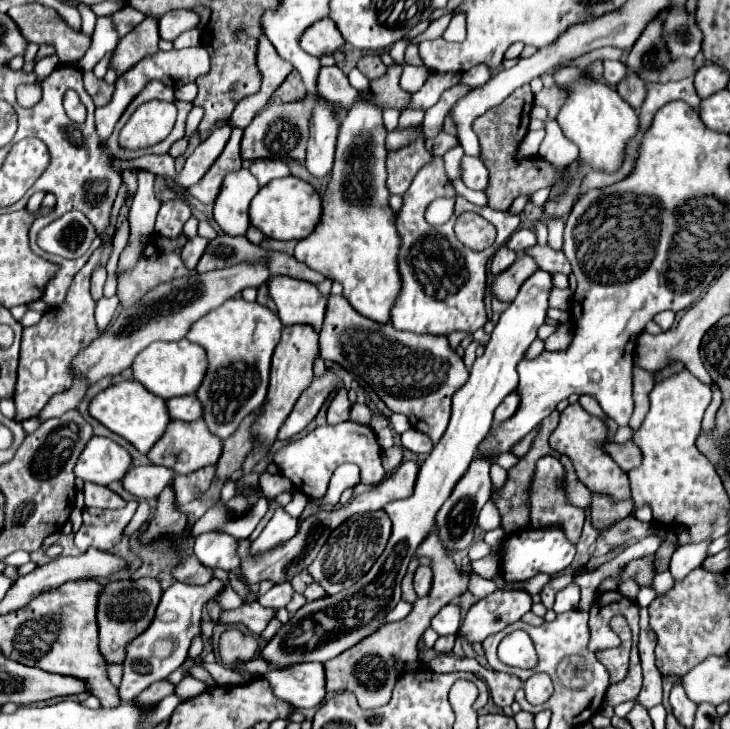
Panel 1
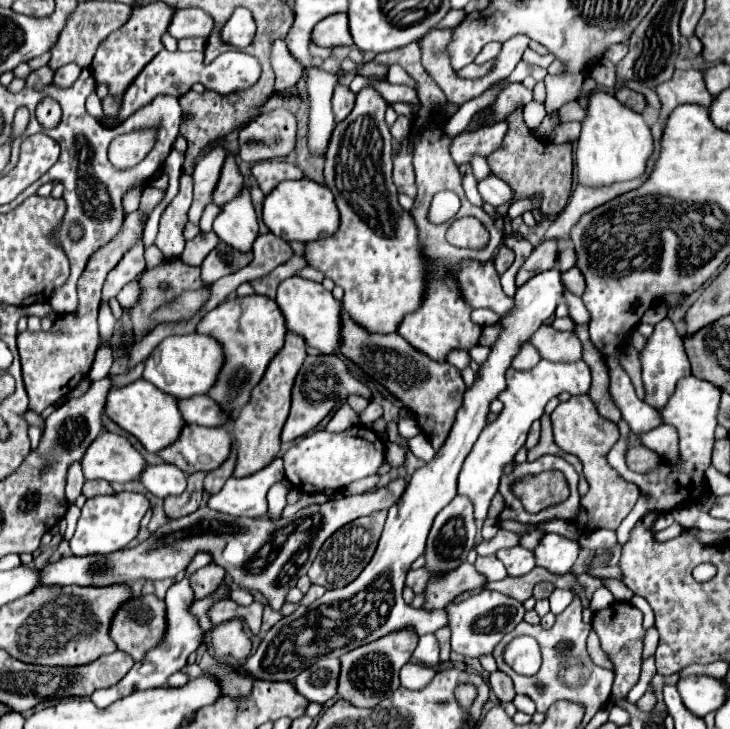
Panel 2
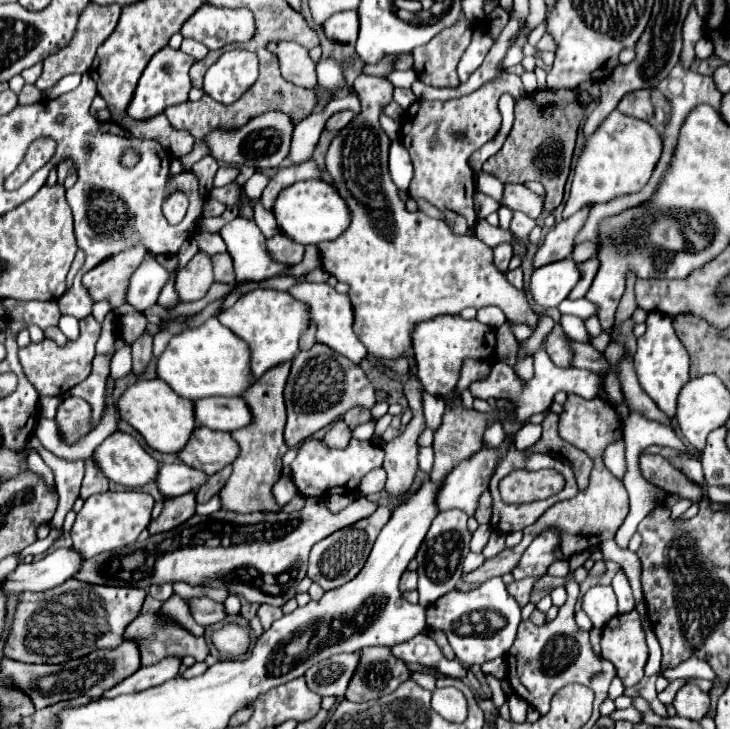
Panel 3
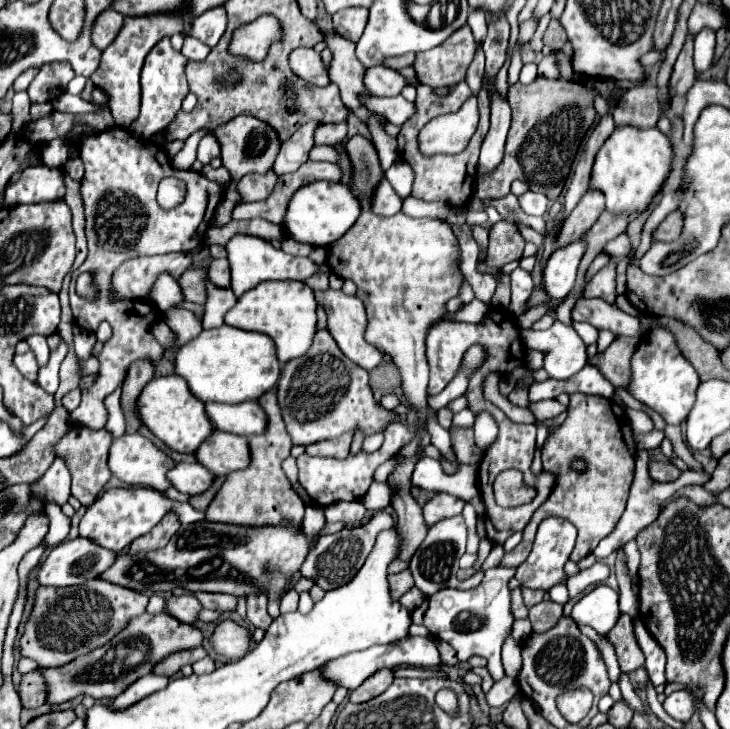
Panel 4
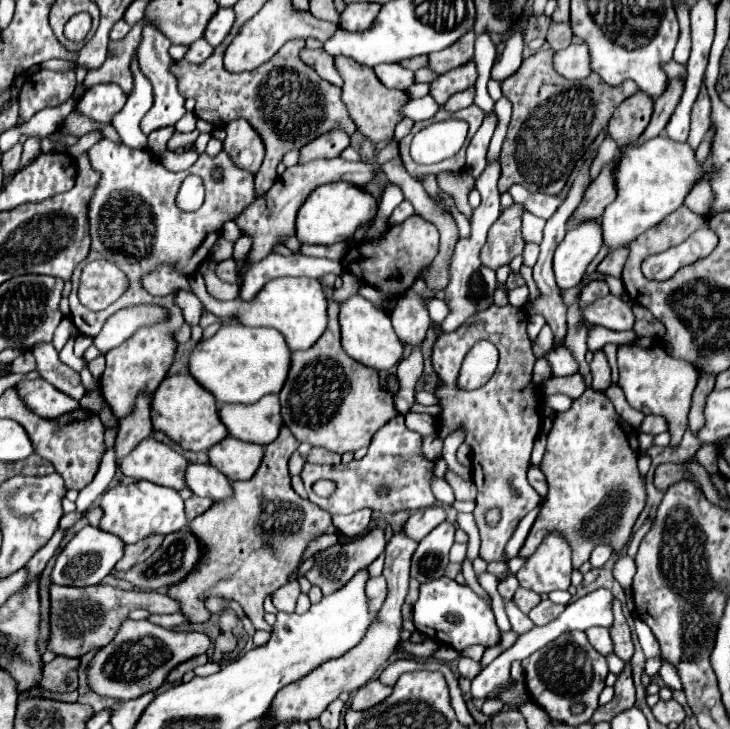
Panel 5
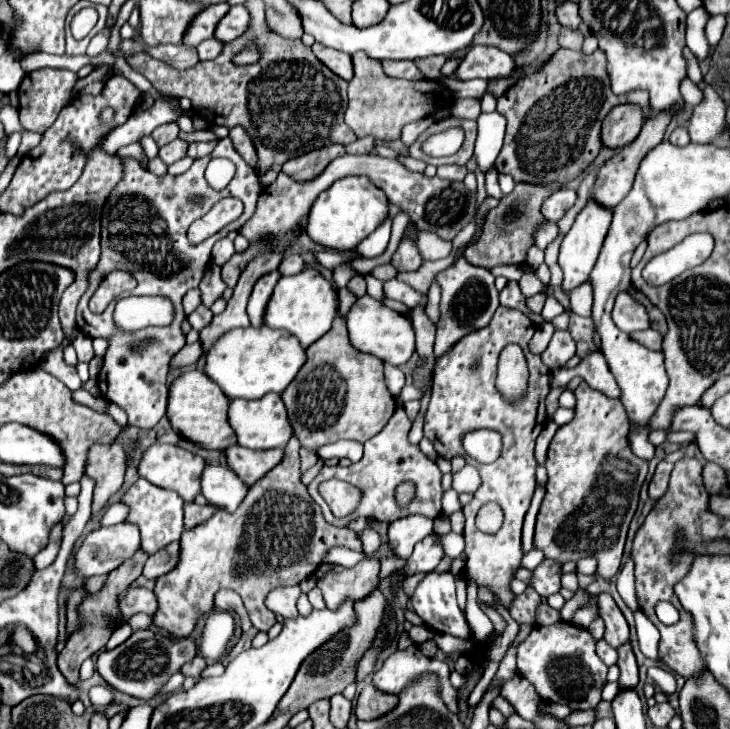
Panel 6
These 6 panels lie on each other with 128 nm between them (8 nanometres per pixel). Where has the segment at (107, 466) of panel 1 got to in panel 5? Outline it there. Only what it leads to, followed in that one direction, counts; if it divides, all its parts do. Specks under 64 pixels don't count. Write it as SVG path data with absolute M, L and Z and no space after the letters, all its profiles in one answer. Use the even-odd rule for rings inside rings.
M154 438L142 440L124 460L118 460L124 476L132 480L148 480L174 490L186 488L186 468L190 462L168 444Z

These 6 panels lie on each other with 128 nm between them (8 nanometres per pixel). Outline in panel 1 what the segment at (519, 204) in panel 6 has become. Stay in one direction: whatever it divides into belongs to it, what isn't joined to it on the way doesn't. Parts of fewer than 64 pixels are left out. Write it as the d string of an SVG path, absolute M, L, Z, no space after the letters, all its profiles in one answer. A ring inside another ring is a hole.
M502 246L502 248L494 254L494 258L492 258L490 272L492 272L494 276L498 276L498 274L504 272L514 260L516 260L516 252L512 252L508 246Z

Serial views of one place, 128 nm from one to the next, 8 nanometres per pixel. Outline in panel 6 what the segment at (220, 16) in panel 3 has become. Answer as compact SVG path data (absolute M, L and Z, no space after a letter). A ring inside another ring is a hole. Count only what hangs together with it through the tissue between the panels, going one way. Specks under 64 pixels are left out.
M232 6L230 12L218 22L214 36L222 42L232 42L250 26L250 12L244 6Z

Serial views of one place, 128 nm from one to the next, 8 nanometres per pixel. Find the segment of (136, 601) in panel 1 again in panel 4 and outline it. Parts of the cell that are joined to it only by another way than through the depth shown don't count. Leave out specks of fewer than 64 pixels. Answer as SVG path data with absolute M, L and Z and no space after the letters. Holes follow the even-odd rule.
M196 648L192 652L176 652L172 656L168 656L168 660L162 660L160 664L156 664L154 674L158 676L174 676L176 672L180 672L180 668L184 664L194 664L198 660L202 660L206 656L204 648Z

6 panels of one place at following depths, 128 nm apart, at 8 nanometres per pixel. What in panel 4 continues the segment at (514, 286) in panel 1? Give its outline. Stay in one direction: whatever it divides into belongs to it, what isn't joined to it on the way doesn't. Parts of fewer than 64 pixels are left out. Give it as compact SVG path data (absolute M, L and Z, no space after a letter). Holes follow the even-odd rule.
M590 188L584 194L584 200L580 200L580 204L572 210L570 218L564 220L556 246L564 246L584 238L584 234L590 230L590 226L598 220L602 212L604 212L604 196L600 190Z

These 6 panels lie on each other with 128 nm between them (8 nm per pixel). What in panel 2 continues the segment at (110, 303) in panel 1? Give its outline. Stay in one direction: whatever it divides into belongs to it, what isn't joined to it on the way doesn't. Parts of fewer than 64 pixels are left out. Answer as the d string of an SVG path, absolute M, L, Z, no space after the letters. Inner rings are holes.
M134 278L132 282L128 282L122 290L120 290L120 294L116 296L116 300L120 302L120 306L124 308L124 310L128 310L128 308L132 308L134 304L138 304L140 302L140 296L142 296L142 284L140 284L140 280L138 278ZM101 340L94 362L91 366L89 377L92 381L101 380L109 374L110 368L113 364L113 349L108 342Z

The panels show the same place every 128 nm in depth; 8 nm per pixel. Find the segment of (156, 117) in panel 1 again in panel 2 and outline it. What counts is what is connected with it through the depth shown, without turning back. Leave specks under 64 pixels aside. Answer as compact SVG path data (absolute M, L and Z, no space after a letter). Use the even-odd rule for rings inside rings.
M148 130L122 134L114 138L110 144L110 162L116 168L132 168L146 158L154 142L156 142L156 134Z

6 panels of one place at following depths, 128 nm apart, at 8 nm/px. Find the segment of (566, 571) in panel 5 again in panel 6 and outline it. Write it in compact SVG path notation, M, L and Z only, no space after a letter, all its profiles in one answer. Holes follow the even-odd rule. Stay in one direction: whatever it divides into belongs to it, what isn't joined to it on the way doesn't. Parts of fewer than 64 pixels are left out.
M546 558L536 570L534 570L534 580L532 580L532 588L542 596L548 598L550 594L556 594L560 590L560 562Z

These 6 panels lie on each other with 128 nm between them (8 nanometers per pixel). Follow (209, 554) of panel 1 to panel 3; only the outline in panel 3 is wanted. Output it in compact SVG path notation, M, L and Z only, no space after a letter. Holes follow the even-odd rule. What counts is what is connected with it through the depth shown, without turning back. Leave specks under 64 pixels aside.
M168 658L162 660L162 664L154 664L154 666L142 666L136 674L132 674L130 678L126 678L124 682L120 682L118 686L114 686L112 690L104 692L104 696L120 696L120 694L136 694L142 692L146 688L154 688L164 684L170 678L178 676L178 668L180 668L180 660L176 658Z

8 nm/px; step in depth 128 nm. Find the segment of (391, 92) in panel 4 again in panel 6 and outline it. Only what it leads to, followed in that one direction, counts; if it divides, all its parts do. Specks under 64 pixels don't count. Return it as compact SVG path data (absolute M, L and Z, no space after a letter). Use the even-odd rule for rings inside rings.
M384 60L384 72L392 78L406 78L406 80L420 80L420 70L412 60Z

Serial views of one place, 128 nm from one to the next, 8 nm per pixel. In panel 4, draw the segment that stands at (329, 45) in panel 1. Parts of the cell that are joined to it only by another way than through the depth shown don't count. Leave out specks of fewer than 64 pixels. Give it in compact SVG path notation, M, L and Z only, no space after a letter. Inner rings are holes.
M344 8L344 10L336 12L332 18L334 18L336 32L340 32L342 36L348 36L348 40L356 42L366 28L368 8Z

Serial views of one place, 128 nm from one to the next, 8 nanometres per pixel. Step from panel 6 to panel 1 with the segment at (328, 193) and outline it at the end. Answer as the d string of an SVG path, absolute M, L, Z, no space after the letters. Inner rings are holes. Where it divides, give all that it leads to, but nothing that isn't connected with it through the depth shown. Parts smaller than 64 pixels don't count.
M296 176L280 178L260 188L260 192L254 196L250 204L250 220L252 226L260 228L268 238L302 240L310 236L322 220L322 198L306 180L300 180Z

